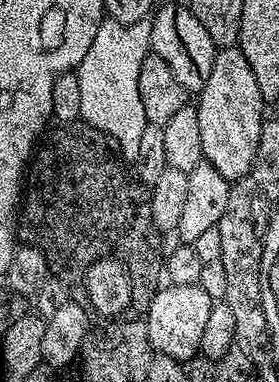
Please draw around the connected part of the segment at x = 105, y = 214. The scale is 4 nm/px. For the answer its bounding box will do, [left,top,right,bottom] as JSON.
[21,122,165,318]

